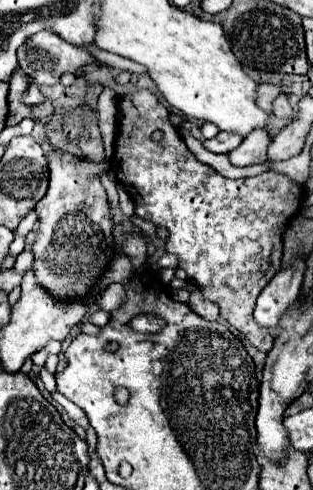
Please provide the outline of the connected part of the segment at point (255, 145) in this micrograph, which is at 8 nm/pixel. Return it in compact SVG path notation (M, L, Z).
M255 129L255 133L249 133L241 141L241 145L229 153L229 161L237 167L247 167L253 163L265 163L269 143L271 143L269 135L259 133L259 129Z

